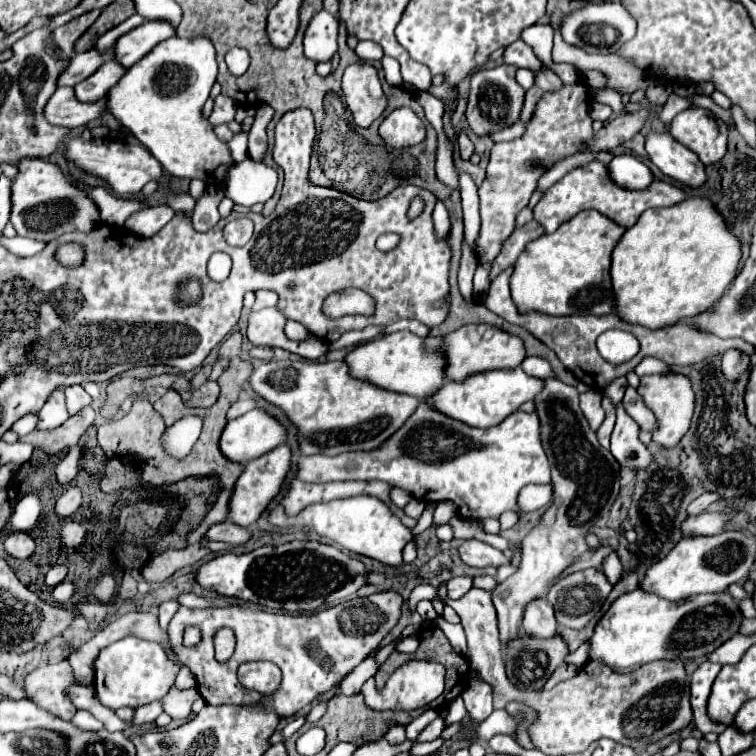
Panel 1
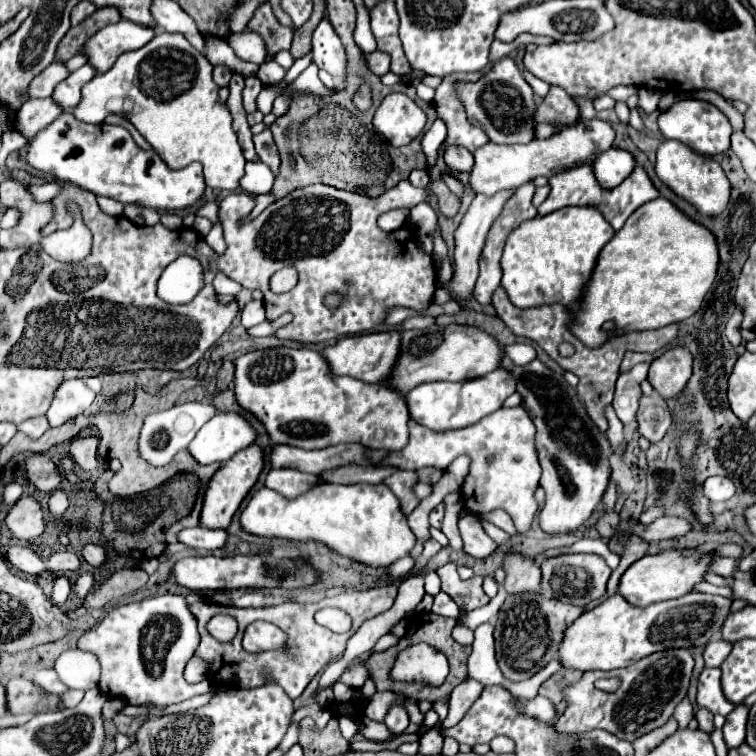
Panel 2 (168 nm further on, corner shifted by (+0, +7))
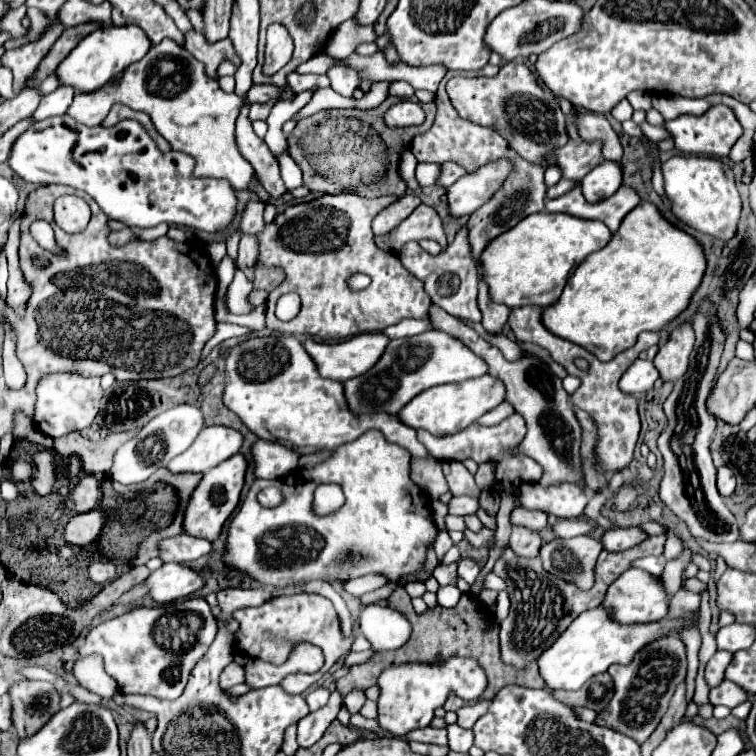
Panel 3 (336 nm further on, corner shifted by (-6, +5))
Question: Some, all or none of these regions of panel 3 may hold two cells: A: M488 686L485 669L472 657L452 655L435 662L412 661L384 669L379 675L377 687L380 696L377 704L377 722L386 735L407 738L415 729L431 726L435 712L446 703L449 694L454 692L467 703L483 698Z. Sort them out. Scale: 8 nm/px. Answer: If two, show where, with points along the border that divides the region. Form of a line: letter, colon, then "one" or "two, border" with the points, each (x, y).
A: one

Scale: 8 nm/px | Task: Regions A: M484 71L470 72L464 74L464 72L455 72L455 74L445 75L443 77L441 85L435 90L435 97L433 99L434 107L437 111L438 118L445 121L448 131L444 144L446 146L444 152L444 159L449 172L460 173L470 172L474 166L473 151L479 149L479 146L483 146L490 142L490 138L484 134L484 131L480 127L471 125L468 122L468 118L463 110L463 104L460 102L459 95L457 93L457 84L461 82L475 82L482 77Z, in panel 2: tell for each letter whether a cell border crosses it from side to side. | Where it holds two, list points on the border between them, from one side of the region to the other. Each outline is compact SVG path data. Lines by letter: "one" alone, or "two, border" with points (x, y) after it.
A: two, border (446, 147), (450, 144), (460, 144), (472, 152)

